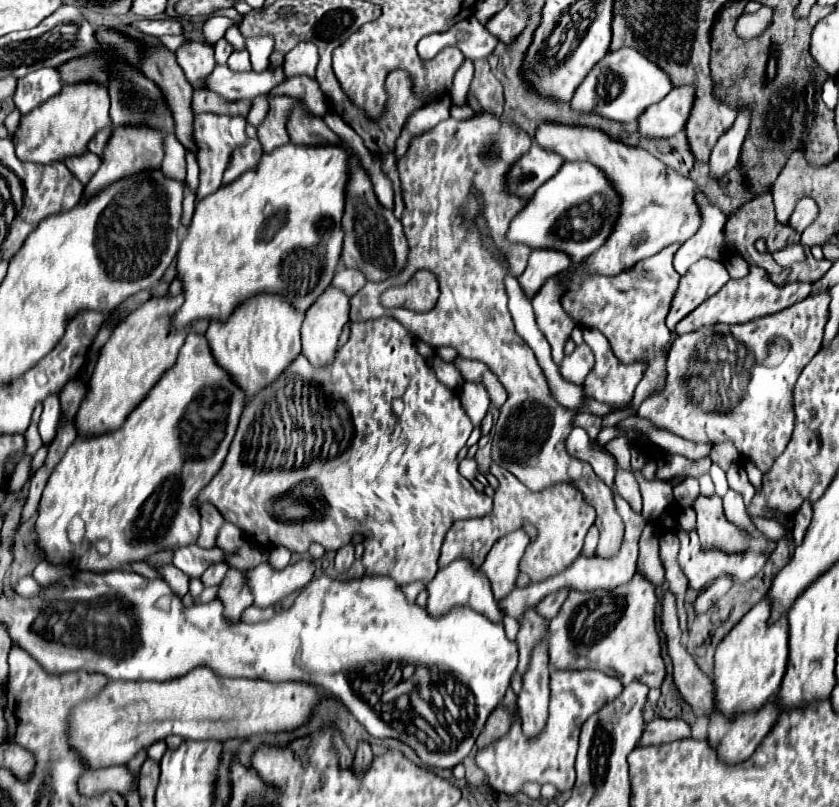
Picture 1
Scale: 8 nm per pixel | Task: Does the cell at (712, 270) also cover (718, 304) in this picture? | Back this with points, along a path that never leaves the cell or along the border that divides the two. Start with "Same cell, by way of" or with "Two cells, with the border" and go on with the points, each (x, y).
Two cells, with the border (678, 335), (676, 326), (684, 318), (687, 318), (687, 315), (690, 315), (697, 309), (699, 305), (709, 300), (713, 295), (716, 295), (732, 278)

